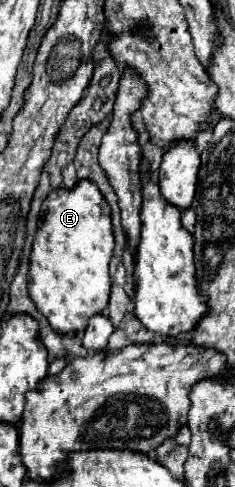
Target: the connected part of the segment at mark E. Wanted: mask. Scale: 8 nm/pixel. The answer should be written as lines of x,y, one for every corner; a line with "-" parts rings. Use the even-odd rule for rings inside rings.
77,182
73,188
53,190
47,196
47,202
43,202
41,224
35,232
33,250
29,256
27,288
31,300
51,322
53,330
63,334
85,330
83,346
93,350
103,350
109,334
115,330
111,320
99,314
111,292
111,256
111,210
99,188
93,182

